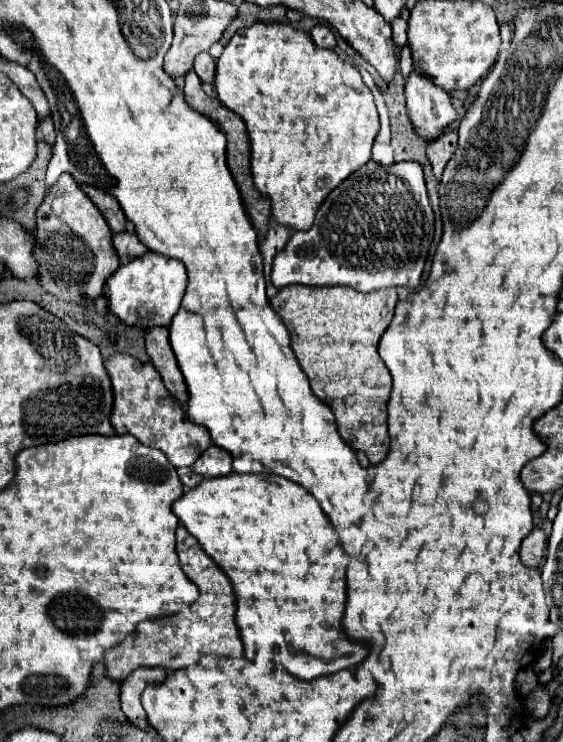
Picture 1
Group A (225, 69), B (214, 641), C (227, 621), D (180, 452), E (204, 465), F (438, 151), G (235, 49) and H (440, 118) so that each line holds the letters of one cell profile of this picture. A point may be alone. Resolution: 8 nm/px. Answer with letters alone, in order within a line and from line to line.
A G
B C
D
E
F
H

